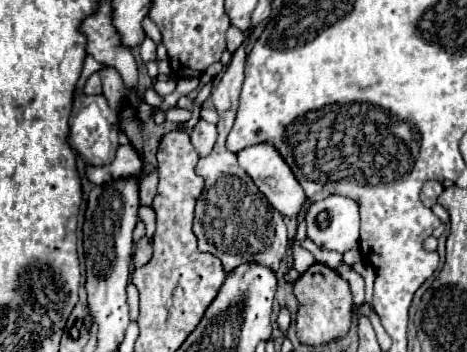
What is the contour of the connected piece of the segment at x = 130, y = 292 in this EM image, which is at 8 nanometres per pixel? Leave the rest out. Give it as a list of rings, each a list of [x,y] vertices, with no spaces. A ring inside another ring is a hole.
[[[133,283],[127,285],[127,305],[129,305],[129,319],[135,321],[139,315],[139,291]]]

